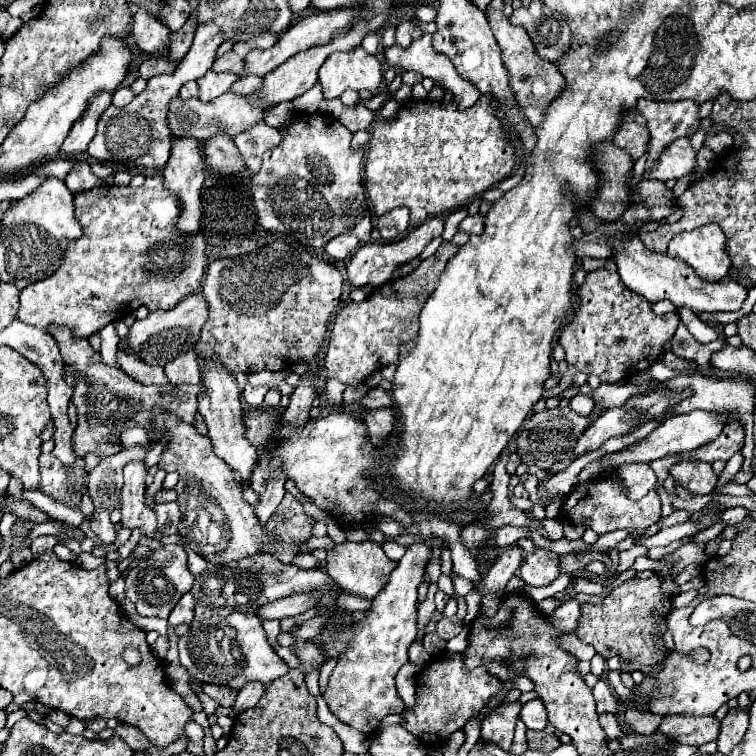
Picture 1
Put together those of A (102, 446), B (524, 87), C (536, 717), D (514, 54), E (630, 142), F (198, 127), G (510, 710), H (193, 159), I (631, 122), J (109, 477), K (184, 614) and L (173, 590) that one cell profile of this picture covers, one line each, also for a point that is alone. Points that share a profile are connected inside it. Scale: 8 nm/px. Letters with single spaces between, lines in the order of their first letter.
A
B D
C
E I
F
G
H
J
K
L

